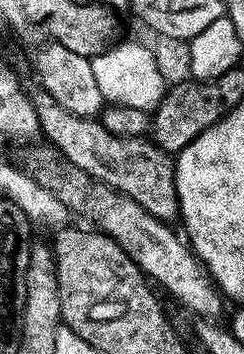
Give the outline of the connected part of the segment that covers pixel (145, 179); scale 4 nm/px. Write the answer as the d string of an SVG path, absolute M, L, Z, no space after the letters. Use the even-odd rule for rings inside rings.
M43 89L36 91L33 92L32 98L41 134L46 134L55 143L53 146L64 159L66 157L69 160L68 163L73 168L83 170L92 178L106 183L112 190L119 191L132 201L138 202L152 217L165 221L179 218L174 176L175 160L171 152L161 151L157 143L146 137L129 139L123 135L113 135L97 118L73 115L48 92Z

